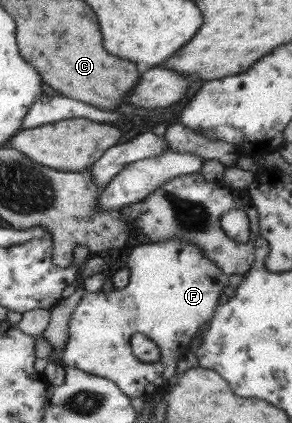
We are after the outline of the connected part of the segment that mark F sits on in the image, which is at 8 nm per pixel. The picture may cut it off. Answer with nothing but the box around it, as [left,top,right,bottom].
[59,240,229,400]

